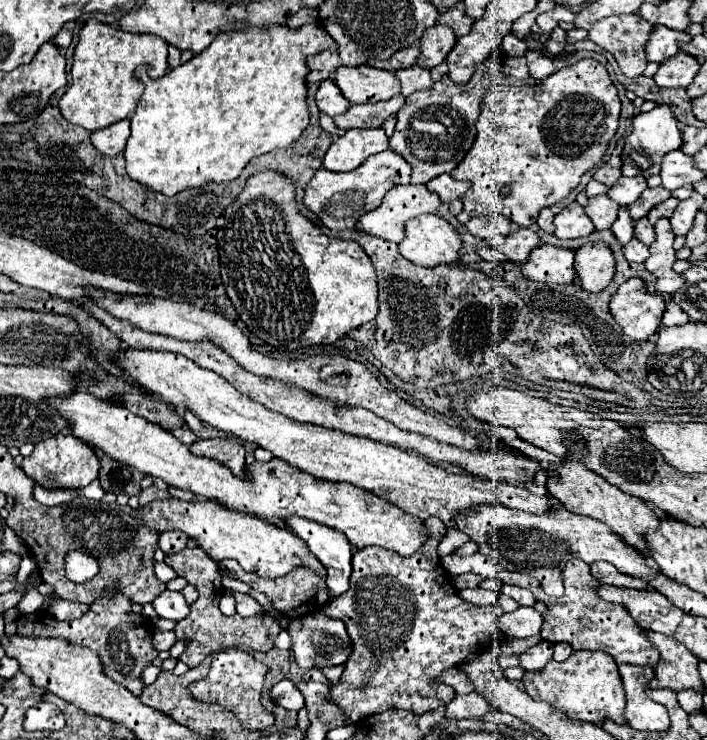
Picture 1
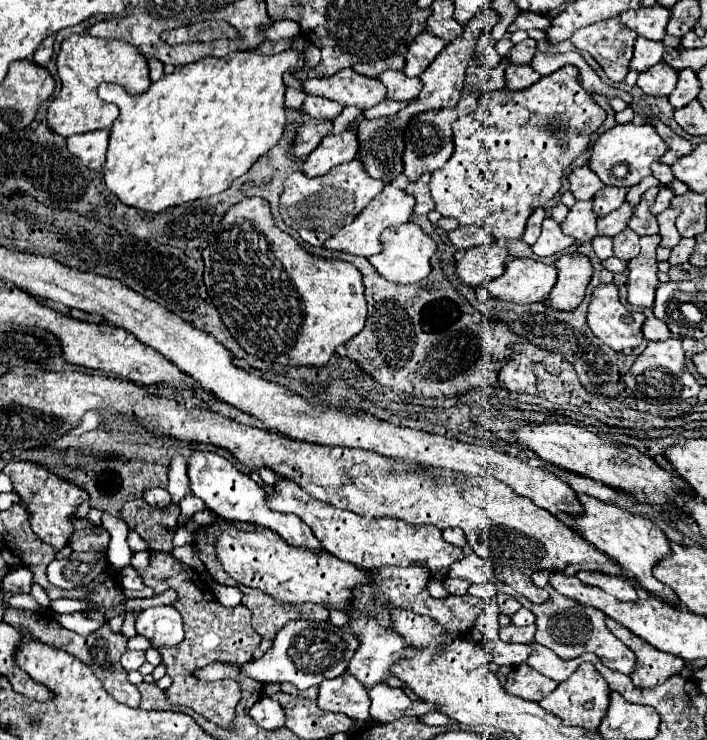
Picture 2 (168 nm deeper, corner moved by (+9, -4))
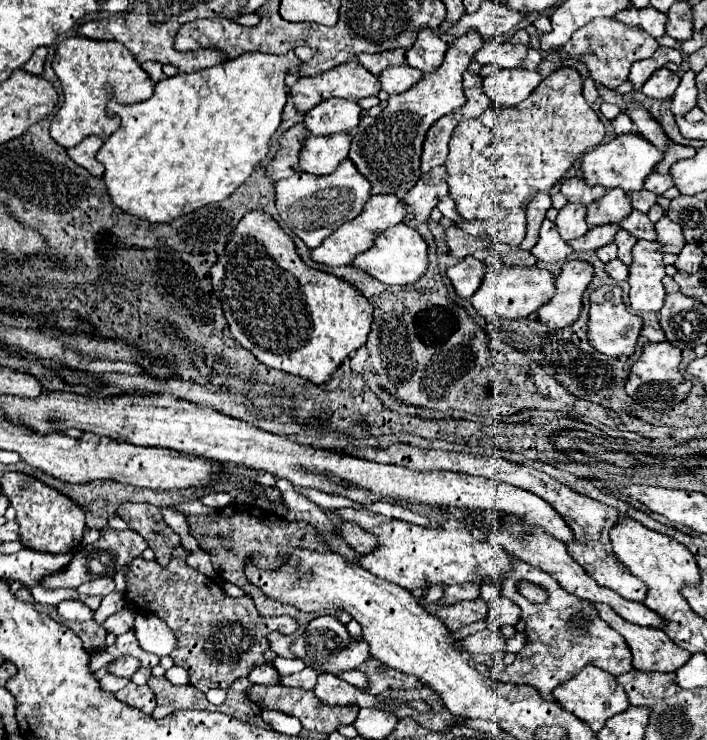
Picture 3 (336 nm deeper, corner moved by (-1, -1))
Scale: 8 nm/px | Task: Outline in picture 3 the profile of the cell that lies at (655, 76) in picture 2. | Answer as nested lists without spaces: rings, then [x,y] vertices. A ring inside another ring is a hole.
[[[660,68],[642,86],[642,92],[654,100],[668,100],[674,96],[674,90],[678,88],[678,84],[680,84],[680,78],[674,72],[670,72],[668,68]]]

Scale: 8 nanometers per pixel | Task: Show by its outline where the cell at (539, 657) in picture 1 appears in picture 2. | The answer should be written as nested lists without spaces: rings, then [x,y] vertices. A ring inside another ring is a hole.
[[[484,639],[482,645],[492,653],[496,665],[506,665],[506,667],[514,667],[514,665],[520,665],[528,659],[530,655],[530,647],[528,645],[516,645],[516,643],[504,643],[500,639],[496,641],[488,641]]]

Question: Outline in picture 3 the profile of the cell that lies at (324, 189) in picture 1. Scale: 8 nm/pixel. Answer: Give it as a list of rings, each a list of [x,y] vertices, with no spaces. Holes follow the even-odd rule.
[[[350,158],[342,160],[340,166],[328,174],[328,176],[314,176],[314,174],[304,174],[296,172],[294,176],[276,182],[276,208],[280,218],[286,222],[286,226],[304,240],[308,248],[316,248],[322,244],[322,240],[334,232],[338,226],[344,222],[350,222],[356,218],[366,200],[370,198],[370,184],[356,166],[352,164]]]

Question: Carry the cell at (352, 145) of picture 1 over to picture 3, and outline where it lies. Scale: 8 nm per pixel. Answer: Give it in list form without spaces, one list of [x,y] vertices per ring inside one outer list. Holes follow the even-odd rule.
[[[340,132],[336,136],[310,136],[300,150],[300,170],[316,176],[324,176],[336,170],[336,166],[348,156],[352,136]]]

